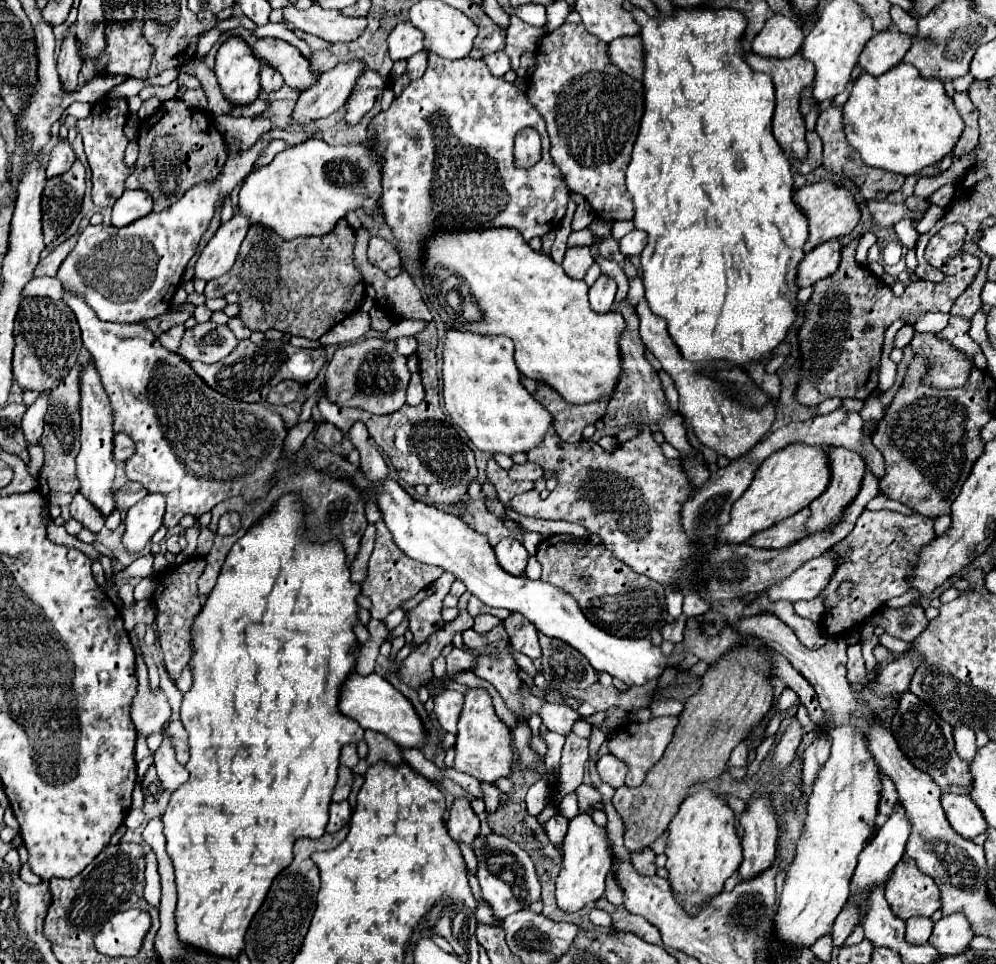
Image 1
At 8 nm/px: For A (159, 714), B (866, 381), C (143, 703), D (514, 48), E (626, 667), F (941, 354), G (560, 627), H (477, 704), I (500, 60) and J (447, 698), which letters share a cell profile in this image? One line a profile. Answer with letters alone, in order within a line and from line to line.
A C
B
D
E G
F
H
I
J

